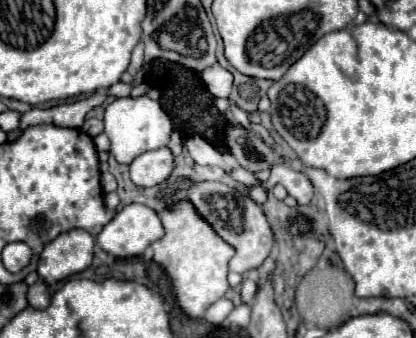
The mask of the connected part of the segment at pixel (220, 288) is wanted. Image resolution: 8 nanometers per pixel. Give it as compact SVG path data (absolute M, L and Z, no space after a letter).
M176 202L172 210L160 210L160 220L164 226L164 236L152 244L152 260L160 264L172 282L172 294L178 308L190 318L204 318L208 306L224 298L228 286L228 262L234 256L232 246L228 246L218 234L196 214L190 202Z

